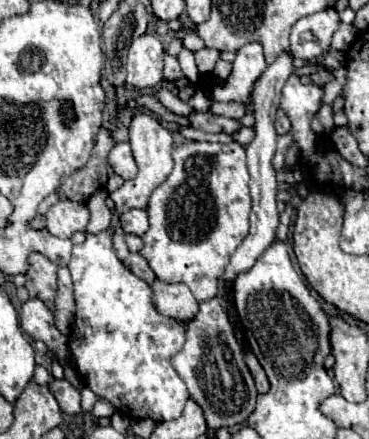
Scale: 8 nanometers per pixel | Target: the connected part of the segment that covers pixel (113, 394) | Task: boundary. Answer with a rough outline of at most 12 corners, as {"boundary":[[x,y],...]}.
{"boundary":[[86,233],[68,269],[68,347],[96,397],[178,419],[184,325]]}

